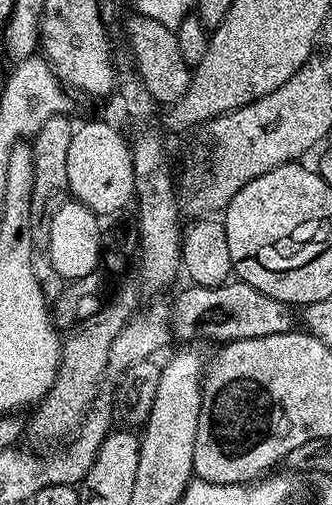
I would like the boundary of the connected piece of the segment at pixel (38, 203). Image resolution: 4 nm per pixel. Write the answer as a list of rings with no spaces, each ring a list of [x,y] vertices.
[[[56,113],[41,125],[41,129],[33,137],[31,152],[33,153],[33,197],[29,201],[29,233],[36,248],[45,249],[49,245],[49,225],[53,225],[53,216],[61,205],[69,202],[69,173],[67,158],[69,157],[69,141],[73,141],[75,127],[66,119],[66,114]]]

